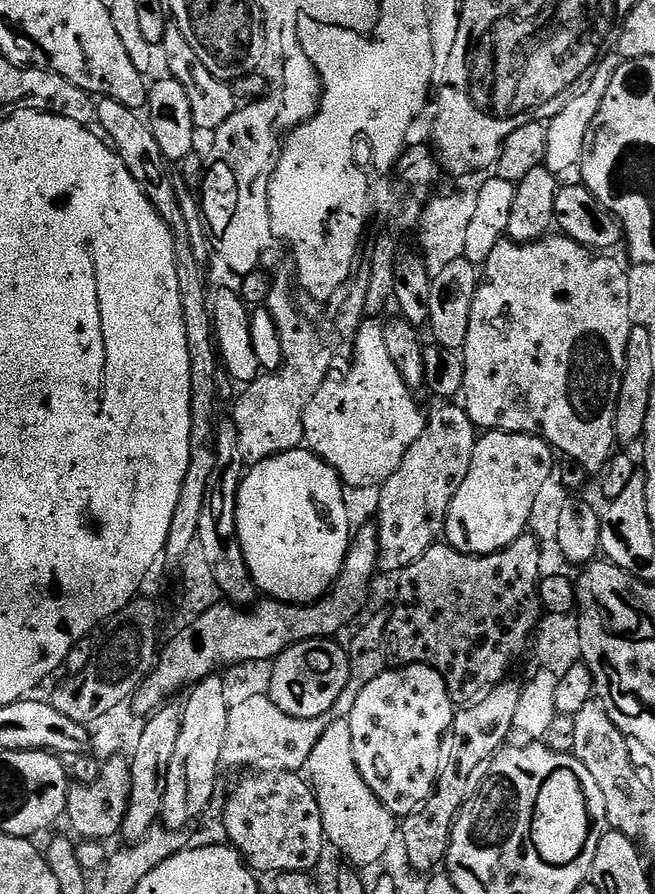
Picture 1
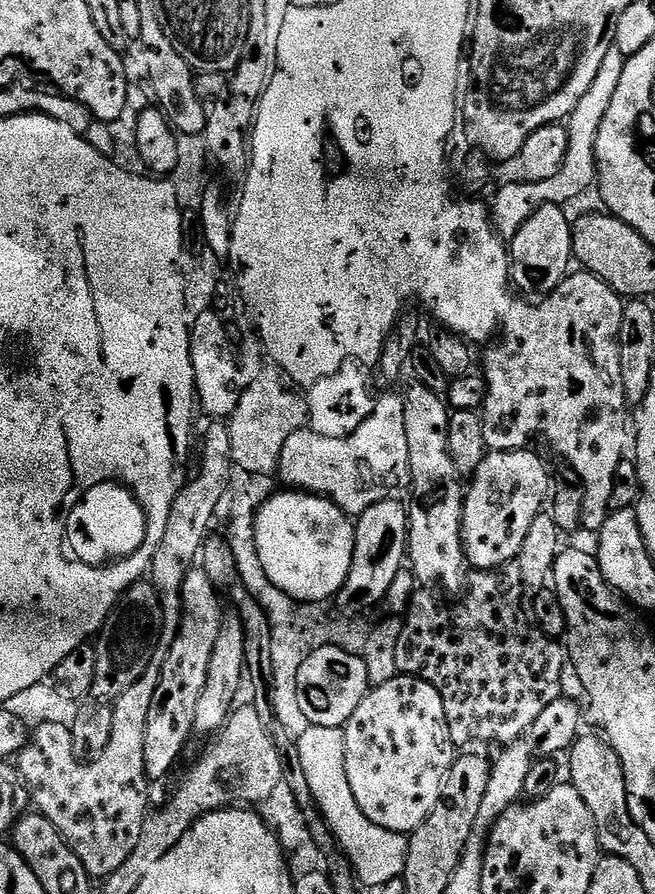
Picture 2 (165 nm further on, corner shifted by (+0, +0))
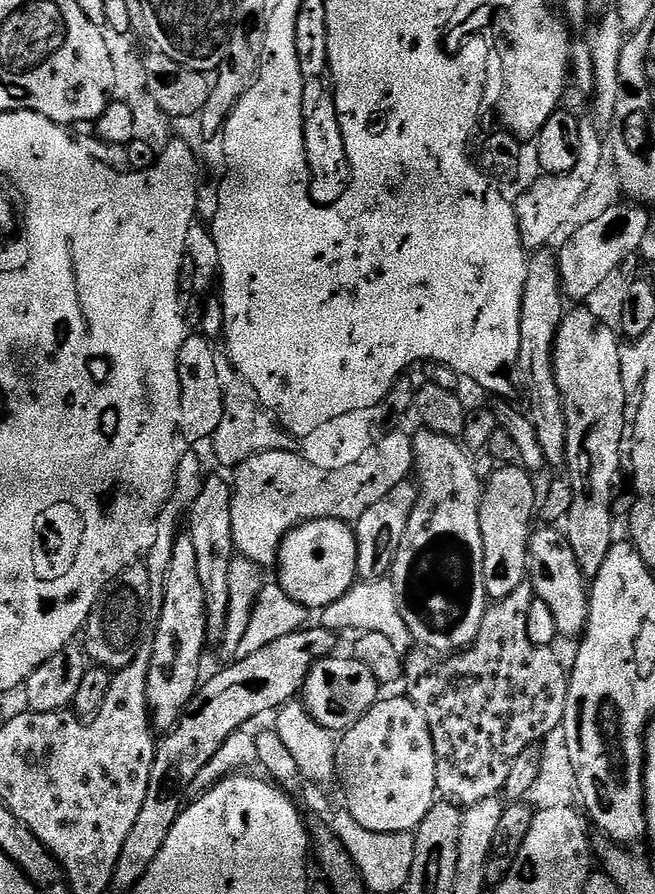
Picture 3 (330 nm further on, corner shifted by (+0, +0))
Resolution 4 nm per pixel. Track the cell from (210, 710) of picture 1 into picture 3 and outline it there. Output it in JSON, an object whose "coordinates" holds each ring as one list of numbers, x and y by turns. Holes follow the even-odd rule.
{"coordinates":[[209,475,196,502,188,512,188,522,190,520,188,534,194,542,194,554,198,554,200,577,213,605,224,606,230,600,230,570,233,557,237,555,233,534,233,495,229,481,227,484,224,479]]}

